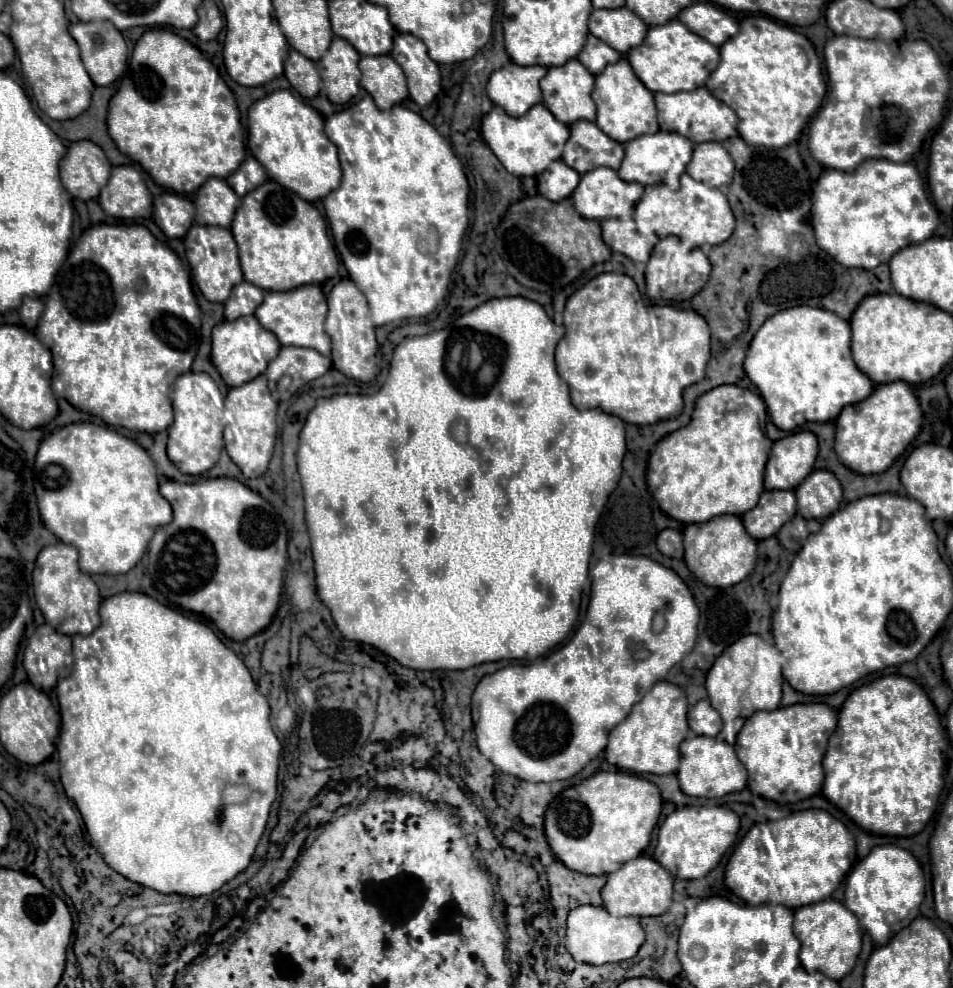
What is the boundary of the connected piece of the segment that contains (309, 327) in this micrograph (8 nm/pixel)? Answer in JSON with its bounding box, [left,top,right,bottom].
[255,286,331,356]

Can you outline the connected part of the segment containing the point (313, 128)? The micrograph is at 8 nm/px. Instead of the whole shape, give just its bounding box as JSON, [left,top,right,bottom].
[247,90,341,200]

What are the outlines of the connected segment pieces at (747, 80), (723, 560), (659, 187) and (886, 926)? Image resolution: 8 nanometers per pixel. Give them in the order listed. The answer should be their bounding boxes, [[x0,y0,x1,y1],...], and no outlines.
[[705,16,825,148],[683,514,757,588],[635,174,735,248],[845,846,925,946]]

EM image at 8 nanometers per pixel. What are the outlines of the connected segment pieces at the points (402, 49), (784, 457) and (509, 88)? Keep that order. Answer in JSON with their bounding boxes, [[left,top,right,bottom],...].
[[391,34,441,106],[765,430,817,490],[487,62,545,116]]

